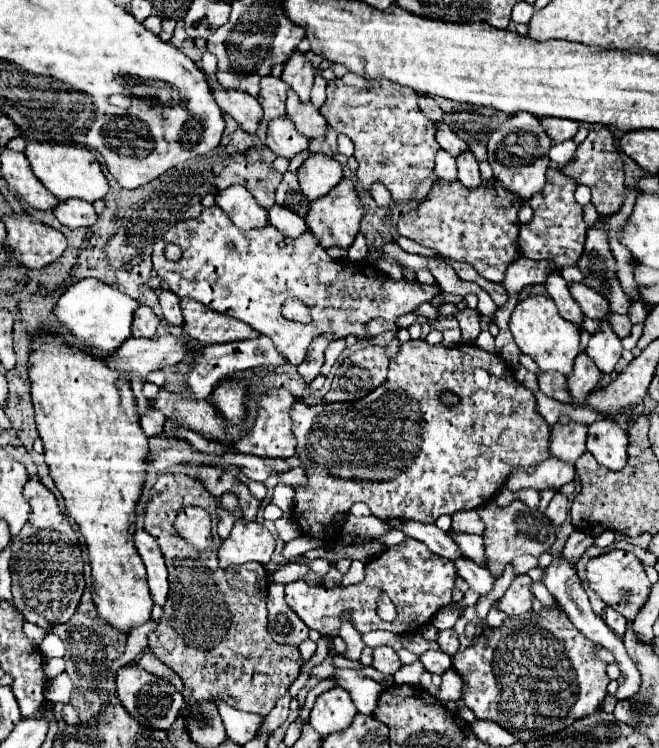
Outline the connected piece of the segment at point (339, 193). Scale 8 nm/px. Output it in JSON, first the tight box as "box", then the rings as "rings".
{"box":[306,179,364,247],"rings":[[[344,179],[336,189],[332,189],[326,197],[316,199],[310,203],[308,215],[306,215],[306,225],[308,233],[312,233],[322,247],[350,247],[356,239],[356,233],[360,231],[360,219],[364,215],[364,207],[354,191],[354,183]]]}

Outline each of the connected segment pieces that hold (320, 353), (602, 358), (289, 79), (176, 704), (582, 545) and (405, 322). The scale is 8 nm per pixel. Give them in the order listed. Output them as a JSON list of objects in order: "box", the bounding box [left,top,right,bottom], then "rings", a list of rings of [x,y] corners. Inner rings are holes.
[{"box":[298,335,334,383],"rings":[[[316,335],[316,339],[312,339],[304,363],[298,365],[298,373],[304,377],[306,383],[310,383],[320,373],[320,367],[324,365],[324,351],[332,341],[334,335]]]},{"box":[586,313,622,373],"rings":[[[610,313],[600,321],[598,331],[592,335],[592,339],[586,345],[586,353],[602,373],[614,371],[616,361],[620,359],[620,353],[622,353],[622,339],[614,333],[608,317]]]},{"box":[282,53,316,103],"rings":[[[292,53],[292,57],[286,61],[286,67],[282,71],[282,79],[292,87],[292,91],[296,91],[300,101],[308,103],[314,73],[316,73],[316,69],[306,61],[306,57],[302,53]]]},{"box":[116,665,184,731],"rings":[[[126,665],[120,667],[116,673],[116,695],[122,701],[124,709],[142,725],[142,727],[152,727],[152,729],[164,729],[168,731],[172,723],[176,721],[176,715],[180,707],[184,705],[182,695],[174,689],[172,683],[168,683],[162,677],[156,677],[138,665]]]},{"box":[564,531,594,563],"rings":[[[574,531],[574,533],[568,537],[566,545],[564,545],[564,555],[566,555],[572,563],[576,563],[578,557],[580,557],[580,555],[586,551],[586,547],[590,547],[592,543],[594,543],[592,535],[586,535],[586,533],[582,533],[582,531]]]},{"box":[396,313,427,328],"rings":[[[408,313],[399,317],[396,321],[398,328],[407,328],[414,323],[420,323],[421,325],[426,323],[427,319],[423,316],[417,316],[416,314]]]}]

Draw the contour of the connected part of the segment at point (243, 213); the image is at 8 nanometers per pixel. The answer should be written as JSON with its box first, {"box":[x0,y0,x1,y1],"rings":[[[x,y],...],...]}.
{"box":[216,185,268,229],"rings":[[[232,185],[228,191],[218,191],[216,205],[228,213],[238,229],[260,229],[268,225],[268,211],[240,185]]]}

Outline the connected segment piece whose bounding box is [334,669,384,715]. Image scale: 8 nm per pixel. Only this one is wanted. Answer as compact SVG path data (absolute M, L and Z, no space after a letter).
M336 669L334 683L344 687L350 693L350 697L360 713L374 715L380 691L384 689L380 683L376 683L374 679L368 679L360 671L352 671L352 669Z

